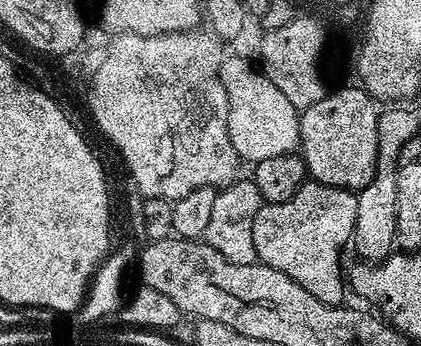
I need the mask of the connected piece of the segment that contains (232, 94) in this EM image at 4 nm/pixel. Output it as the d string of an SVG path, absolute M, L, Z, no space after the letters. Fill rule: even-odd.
M228 54L223 58L219 74L229 99L229 137L233 149L240 160L254 165L262 159L294 152L298 148L300 112L252 61L241 55Z

